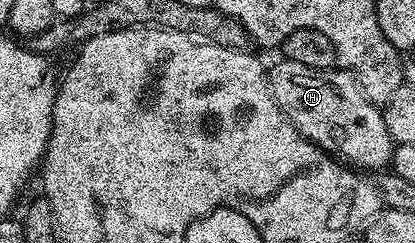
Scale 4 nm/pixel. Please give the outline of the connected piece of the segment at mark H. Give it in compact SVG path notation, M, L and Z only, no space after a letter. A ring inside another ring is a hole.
M282 58L280 62L268 68L269 84L279 109L283 109L291 125L299 129L304 139L309 139L322 151L332 152L357 169L385 169L392 164L395 144L387 131L382 108L361 92L361 86L348 71L307 69L307 65L299 65L299 61L287 58Z

